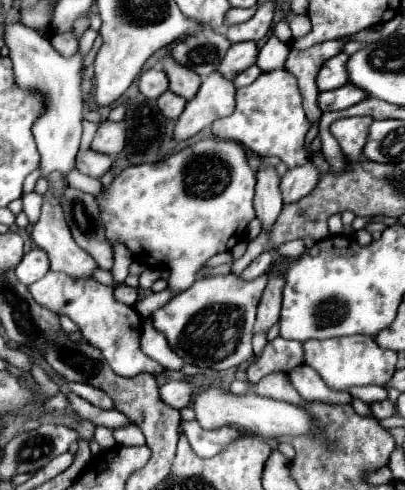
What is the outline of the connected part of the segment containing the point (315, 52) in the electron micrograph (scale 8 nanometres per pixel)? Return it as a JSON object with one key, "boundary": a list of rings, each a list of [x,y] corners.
{"boundary":[[[329,40],[311,46],[309,50],[291,50],[285,62],[285,68],[299,80],[299,90],[303,94],[303,108],[311,124],[317,124],[321,120],[321,110],[317,108],[319,90],[315,86],[315,76],[325,60],[341,52],[341,46],[343,40]]]}

